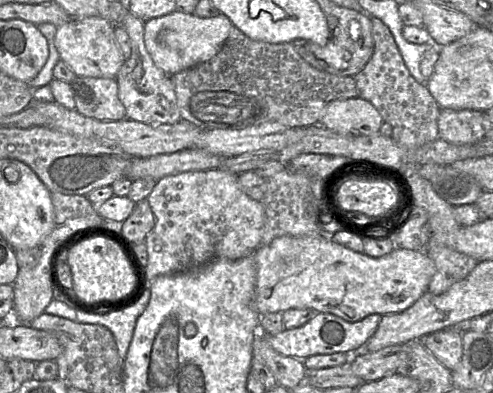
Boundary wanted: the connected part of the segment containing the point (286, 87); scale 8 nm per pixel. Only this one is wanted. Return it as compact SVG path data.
M235 26L220 51L209 61L171 75L181 120L201 129L245 128L268 121L289 127L319 124L324 108L333 100L357 97L354 76L338 76L307 63L292 43L267 43L247 37Z

